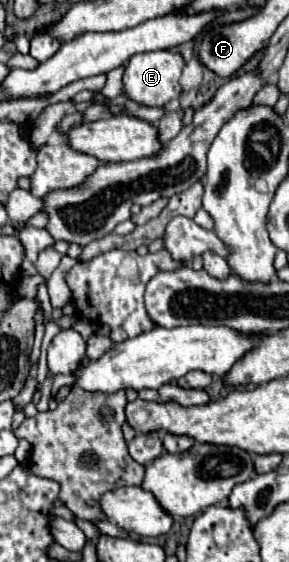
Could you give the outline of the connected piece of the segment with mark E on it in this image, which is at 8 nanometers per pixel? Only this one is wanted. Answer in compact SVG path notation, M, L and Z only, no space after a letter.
M154 50L154 52L142 52L134 54L124 70L124 94L132 102L140 106L166 106L168 102L176 100L180 96L180 74L184 68L184 60L180 54L174 54L170 50Z

